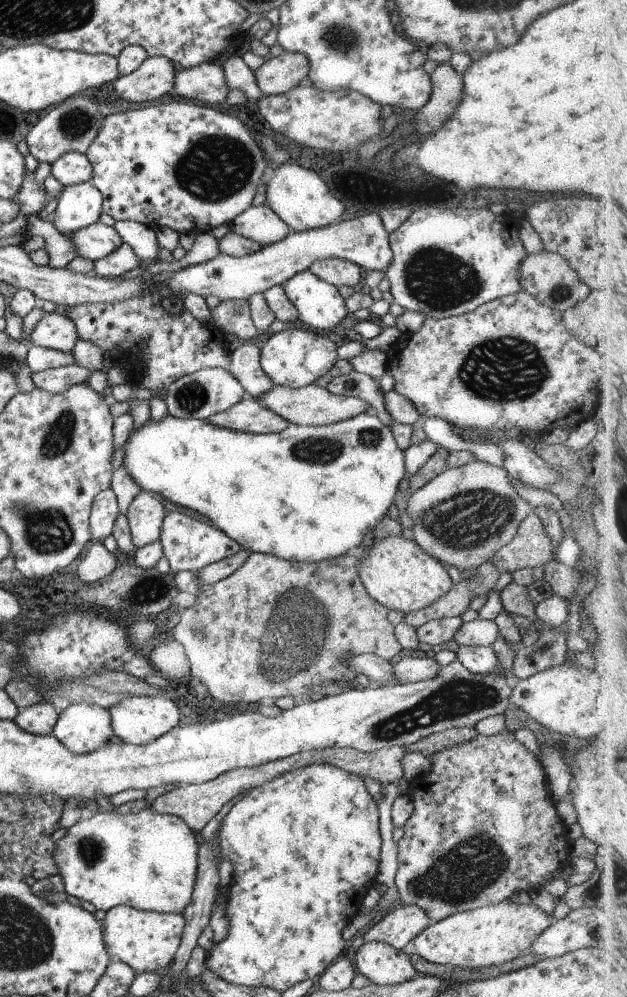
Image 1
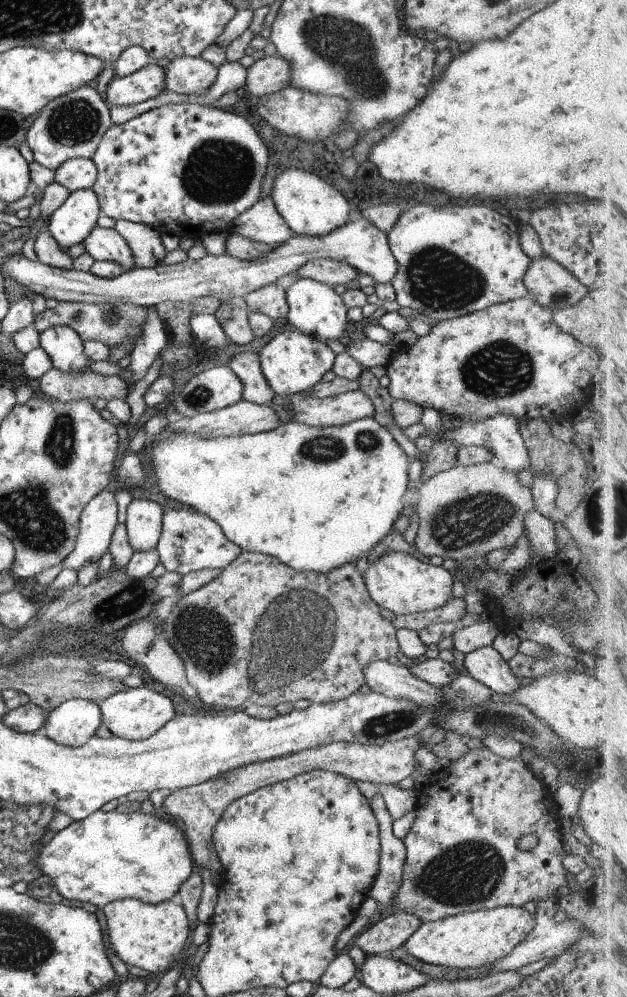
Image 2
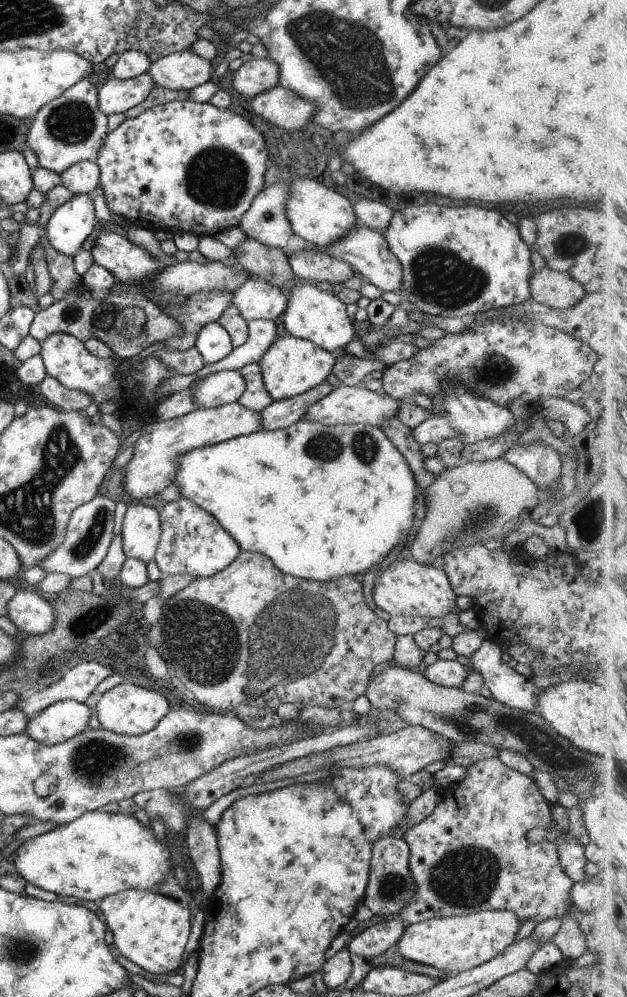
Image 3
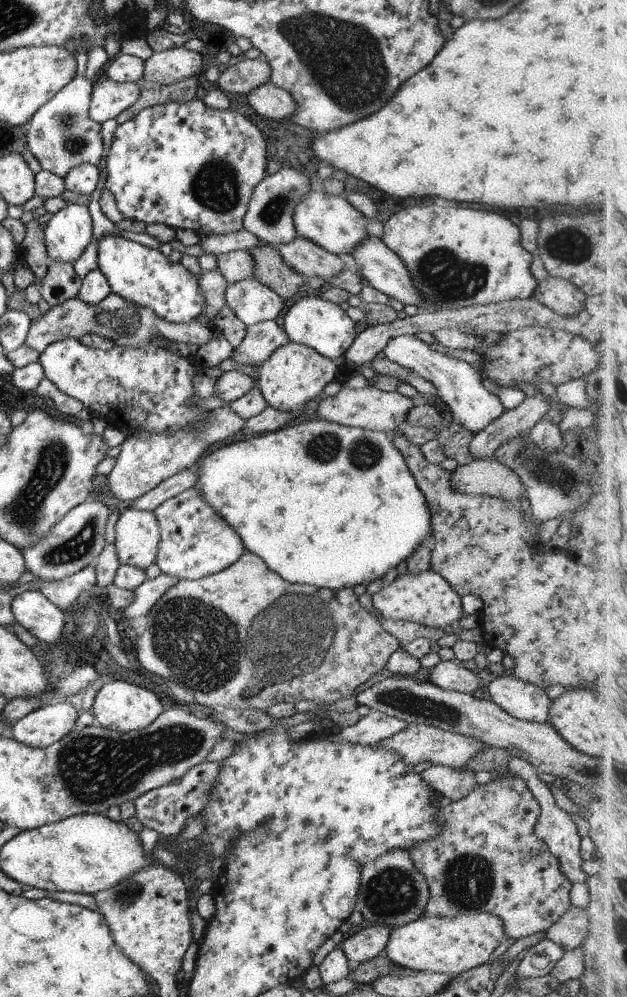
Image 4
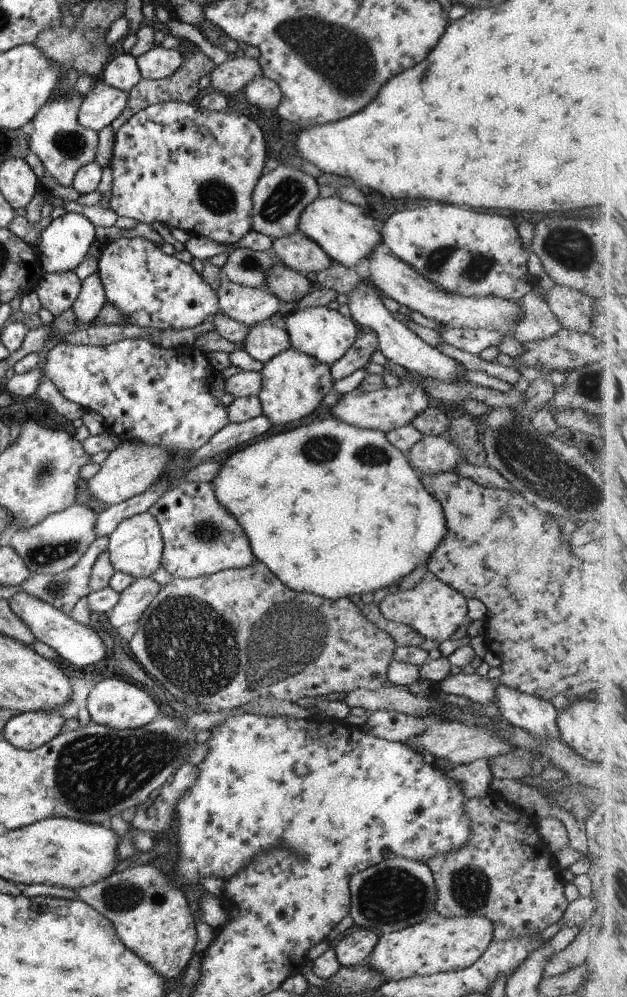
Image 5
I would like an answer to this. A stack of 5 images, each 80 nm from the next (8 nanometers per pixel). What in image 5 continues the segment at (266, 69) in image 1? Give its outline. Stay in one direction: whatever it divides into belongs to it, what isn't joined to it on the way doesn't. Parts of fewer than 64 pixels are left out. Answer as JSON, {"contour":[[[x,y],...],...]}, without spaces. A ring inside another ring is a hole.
{"contour":[[[231,58],[209,72],[209,87],[215,92],[219,90],[223,94],[233,94],[233,92],[244,90],[248,82],[261,76],[262,70],[257,59]]]}

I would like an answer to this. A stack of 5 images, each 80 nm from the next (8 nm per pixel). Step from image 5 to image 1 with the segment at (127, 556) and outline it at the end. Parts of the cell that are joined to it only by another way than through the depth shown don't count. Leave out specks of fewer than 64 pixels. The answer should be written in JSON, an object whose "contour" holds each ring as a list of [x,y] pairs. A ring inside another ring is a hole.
{"contour":[[[141,491],[131,500],[125,518],[135,549],[158,541],[164,517],[163,506],[151,493]]]}

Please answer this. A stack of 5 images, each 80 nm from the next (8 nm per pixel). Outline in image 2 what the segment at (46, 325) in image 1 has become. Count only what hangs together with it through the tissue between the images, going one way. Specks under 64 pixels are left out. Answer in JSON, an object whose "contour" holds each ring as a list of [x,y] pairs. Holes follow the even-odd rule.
{"contour":[[[70,326],[45,327],[38,332],[38,346],[49,355],[52,367],[61,372],[90,371],[85,368],[91,362],[83,354],[82,340]]]}

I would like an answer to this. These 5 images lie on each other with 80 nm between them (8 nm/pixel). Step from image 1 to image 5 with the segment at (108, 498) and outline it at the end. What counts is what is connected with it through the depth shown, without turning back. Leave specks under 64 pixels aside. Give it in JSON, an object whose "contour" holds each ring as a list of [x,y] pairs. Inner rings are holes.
{"contour":[[[73,504],[58,513],[47,516],[35,526],[17,529],[9,546],[21,557],[31,574],[56,575],[78,563],[83,553],[96,539],[94,531],[97,513],[84,504]]]}

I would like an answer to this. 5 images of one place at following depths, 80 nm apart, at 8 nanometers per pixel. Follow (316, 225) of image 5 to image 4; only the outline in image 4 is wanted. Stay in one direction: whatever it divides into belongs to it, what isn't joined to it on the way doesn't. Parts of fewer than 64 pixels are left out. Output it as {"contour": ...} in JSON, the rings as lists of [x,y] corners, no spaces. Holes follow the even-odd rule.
{"contour":[[[314,185],[297,201],[292,212],[297,237],[315,243],[331,254],[349,254],[367,236],[364,216],[349,204],[344,195],[329,195]]]}

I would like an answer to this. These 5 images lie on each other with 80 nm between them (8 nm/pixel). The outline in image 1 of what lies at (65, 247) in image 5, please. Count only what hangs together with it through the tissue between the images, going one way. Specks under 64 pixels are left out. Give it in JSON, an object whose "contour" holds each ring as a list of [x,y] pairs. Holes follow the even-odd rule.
{"contour":[[[90,181],[65,186],[53,210],[53,228],[62,236],[71,236],[98,221],[101,214],[99,190]]]}

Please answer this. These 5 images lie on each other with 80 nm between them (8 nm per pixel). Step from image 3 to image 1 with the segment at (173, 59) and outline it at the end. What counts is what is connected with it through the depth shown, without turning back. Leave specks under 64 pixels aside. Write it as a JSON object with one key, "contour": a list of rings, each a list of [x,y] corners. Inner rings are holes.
{"contour":[[[208,61],[201,62],[197,66],[181,68],[179,72],[175,70],[171,92],[203,102],[205,105],[221,105],[225,103],[225,96],[227,96],[229,88],[223,78],[222,66]]]}

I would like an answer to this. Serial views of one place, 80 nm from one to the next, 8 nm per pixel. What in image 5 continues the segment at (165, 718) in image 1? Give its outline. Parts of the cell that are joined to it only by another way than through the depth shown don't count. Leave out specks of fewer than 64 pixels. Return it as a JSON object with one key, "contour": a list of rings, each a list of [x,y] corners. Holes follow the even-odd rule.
{"contour":[[[113,677],[98,682],[89,691],[86,699],[86,708],[91,722],[115,730],[141,728],[141,726],[145,726],[159,714],[157,712],[157,704],[147,692],[133,684]]]}

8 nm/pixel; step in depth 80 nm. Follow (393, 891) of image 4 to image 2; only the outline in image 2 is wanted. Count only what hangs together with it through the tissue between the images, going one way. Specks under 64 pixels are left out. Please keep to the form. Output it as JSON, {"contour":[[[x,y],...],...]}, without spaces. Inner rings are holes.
{"contour":[[[376,794],[369,801],[369,807],[377,820],[377,837],[380,851],[378,871],[368,896],[376,901],[378,908],[393,906],[394,896],[401,876],[404,859],[403,843],[391,833],[392,818],[387,812],[383,798]]]}

